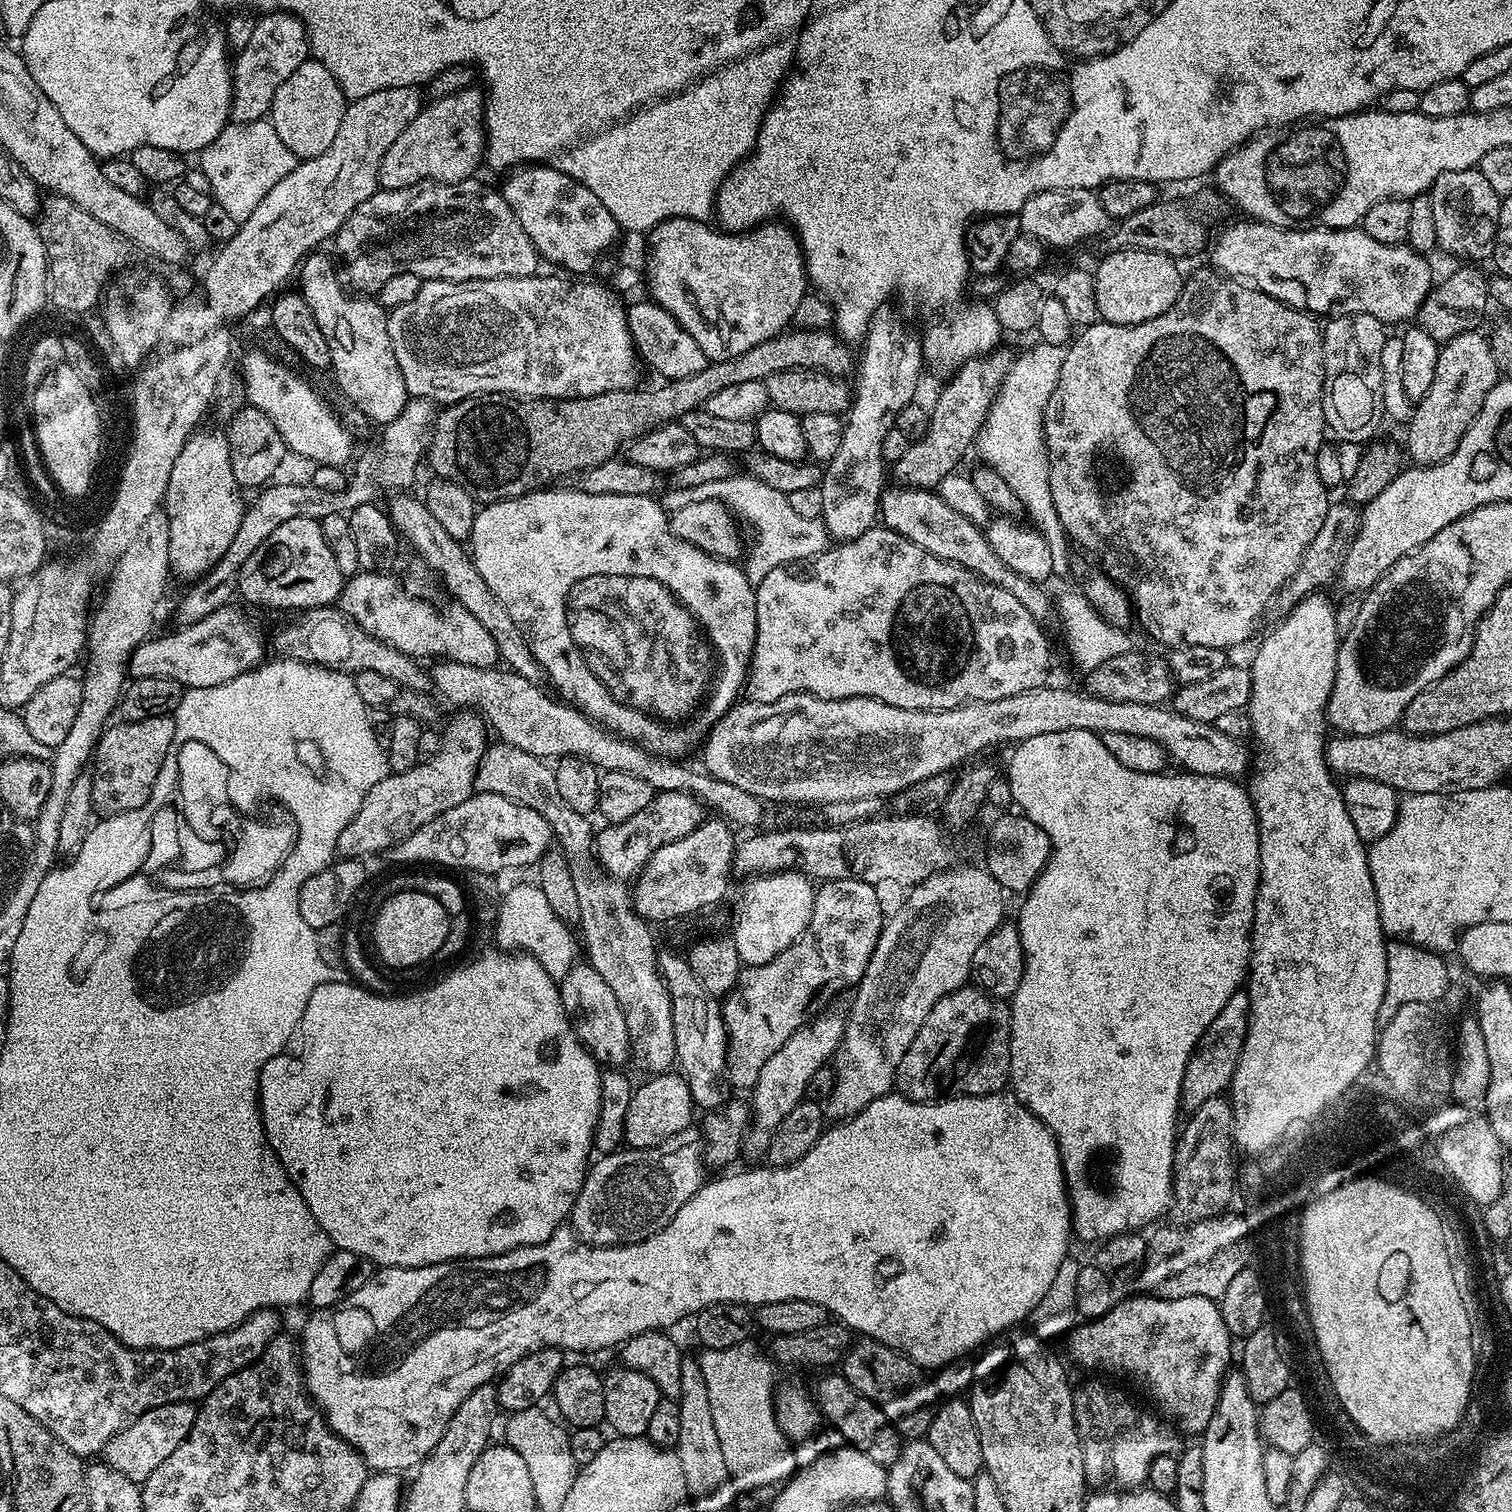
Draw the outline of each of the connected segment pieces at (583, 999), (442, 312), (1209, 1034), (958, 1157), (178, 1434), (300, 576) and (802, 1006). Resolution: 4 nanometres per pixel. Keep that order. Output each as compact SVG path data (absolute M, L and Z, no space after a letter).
M577 962L562 977L558 987L564 1008L568 1011L568 1018L575 1027L576 1037L584 1043L588 1053L604 1066L624 1066L624 1063L629 1063L632 1055L632 1043L630 1034L626 1030L626 1018L622 1014L622 1006L618 1006L618 998L614 998L614 990L610 990L610 986L606 986L602 974L598 974L598 970L594 970L587 962Z
M563 275L523 276L514 278L490 278L489 280L426 280L421 283L418 294L410 298L410 302L399 304L388 312L388 333L394 346L394 358L398 358L398 366L408 387L409 397L431 400L440 406L466 400L470 396L485 394L507 394L517 398L543 398L545 400L570 400L577 396L597 396L607 392L622 392L633 387L636 380L636 364L638 353L633 337L628 329L628 313L626 304L612 288L603 283L571 284Z
M1241 990L1222 1006L1218 1018L1204 1032L1200 1039L1199 1048L1188 1059L1188 1068L1184 1071L1183 1099L1189 1109L1196 1109L1199 1104L1204 1104L1206 1098L1221 1095L1231 1085L1232 1075L1236 1069L1236 1062L1240 1058L1240 1051L1244 1048L1244 1035L1248 1032L1248 1013L1250 1005L1247 991Z
M1007 1091L994 1092L991 1096L953 1096L951 1098L940 1098L935 1102L917 1102L909 1100L906 1096L889 1094L878 1098L874 1102L870 1102L870 1106L866 1106L863 1112L859 1112L858 1115L851 1117L847 1122L840 1122L835 1126L837 1128L831 1129L829 1127L827 1130L822 1131L820 1137L816 1139L815 1146L801 1160L793 1164L787 1164L785 1168L763 1166L764 1168L756 1168L753 1172L736 1172L733 1176L720 1176L717 1180L709 1179L680 1207L678 1214L674 1214L674 1218L663 1230L650 1238L646 1238L640 1244L598 1248L581 1242L571 1227L561 1226L557 1228L555 1234L545 1244L530 1244L526 1248L515 1248L513 1252L504 1252L501 1256L484 1256L480 1260L431 1264L421 1268L381 1267L357 1292L352 1292L348 1295L348 1299L343 1306L337 1307L335 1310L313 1311L311 1313L313 1316L305 1322L304 1344L302 1340L302 1371L309 1397L314 1401L316 1407L324 1413L324 1418L332 1427L332 1431L340 1435L346 1443L351 1444L363 1456L364 1463L368 1465L369 1469L375 1470L379 1464L393 1464L397 1470L403 1470L403 1468L412 1470L419 1465L421 1460L426 1459L430 1454L430 1450L434 1450L434 1446L438 1446L438 1438L442 1438L442 1434L446 1430L454 1410L458 1410L458 1406L462 1406L464 1399L474 1390L478 1390L478 1386L495 1381L510 1365L518 1362L524 1356L527 1356L528 1353L537 1352L539 1348L559 1348L571 1353L570 1351L584 1352L587 1348L592 1352L596 1352L599 1348L612 1348L615 1344L617 1347L623 1345L625 1340L629 1340L632 1336L637 1336L643 1332L671 1329L671 1324L676 1324L679 1320L686 1319L688 1315L689 1319L693 1314L700 1312L711 1304L759 1306L761 1304L769 1304L770 1302L786 1302L787 1300L818 1302L818 1306L822 1306L839 1323L848 1325L853 1333L863 1334L865 1337L877 1340L880 1344L896 1349L900 1355L908 1357L913 1364L924 1370L927 1370L927 1368L939 1370L952 1360L967 1357L971 1353L968 1351L971 1348L978 1347L983 1340L989 1339L988 1341L991 1341L993 1338L1015 1329L1019 1325L1016 1324L1019 1320L1027 1321L1031 1317L1034 1306L1038 1306L1038 1302L1042 1302L1043 1296L1046 1295L1046 1290L1050 1290L1050 1286L1054 1282L1054 1274L1058 1274L1058 1266L1062 1266L1062 1262L1069 1259L1068 1239L1073 1239L1074 1233L1072 1230L1072 1205L1068 1199L1068 1190L1064 1182L1064 1162L1060 1159L1059 1143L1056 1137L1053 1136L1051 1129L1031 1112L1028 1105L1017 1100L1015 1095L1009 1094Z
M181 1402L158 1406L142 1414L131 1424L126 1424L117 1436L110 1438L104 1445L103 1463L114 1466L114 1470L137 1482L150 1478L150 1474L154 1474L154 1470L158 1470L158 1466L162 1466L162 1462L170 1458L174 1450L178 1450L178 1446L182 1446L194 1426L197 1411L195 1403Z
M290 518L290 522L282 522L270 538L246 558L246 566L242 566L238 581L238 592L245 596L252 604L261 604L264 608L296 608L307 610L310 608L326 608L335 605L344 589L346 577L338 570L338 562L334 562L334 554L322 534L320 521L314 518Z
M855 878L823 881L815 889L812 917L800 937L789 948L782 950L778 958L770 958L770 962L765 964L741 967L736 985L722 1000L722 1015L728 1031L726 1080L731 1087L733 1084L745 1090L755 1088L758 1074L762 1066L766 1066L770 1054L778 1054L788 1039L813 1019L820 1000L838 995L840 988L851 989L860 983L886 923L886 911L880 905L880 896L876 892L879 892L877 885Z

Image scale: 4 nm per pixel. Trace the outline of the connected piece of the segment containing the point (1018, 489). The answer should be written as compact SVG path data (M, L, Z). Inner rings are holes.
M1036 342L1029 352L1017 355L974 441L975 451L980 451L981 458L1004 479L1004 488L1021 500L1023 511L1028 512L1035 527L1045 534L1058 528L1059 518L1048 485L1050 470L1044 411L1049 411L1064 354L1065 349L1059 344Z

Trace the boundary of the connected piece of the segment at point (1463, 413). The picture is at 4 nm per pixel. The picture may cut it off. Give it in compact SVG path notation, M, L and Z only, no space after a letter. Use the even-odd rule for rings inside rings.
M1460 330L1443 341L1438 354L1440 372L1434 370L1436 388L1428 393L1413 407L1409 426L1412 430L1412 444L1422 447L1426 440L1432 438L1442 440L1445 436L1458 441L1468 432L1472 423L1468 416L1475 418L1480 413L1486 394L1501 379L1500 367L1494 362L1492 347L1488 345L1488 336L1480 332Z

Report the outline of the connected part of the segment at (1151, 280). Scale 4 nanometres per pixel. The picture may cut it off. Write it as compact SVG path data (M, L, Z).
M1124 249L1105 257L1094 270L1096 309L1105 323L1136 325L1150 321L1168 312L1183 291L1184 276L1167 253Z

